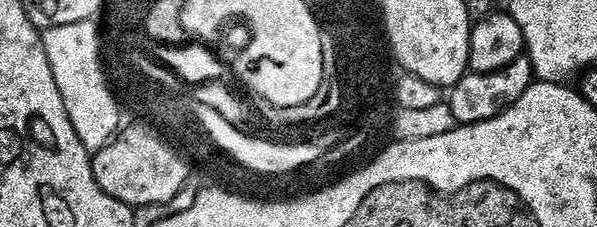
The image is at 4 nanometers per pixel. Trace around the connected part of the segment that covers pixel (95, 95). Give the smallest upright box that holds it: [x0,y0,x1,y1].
[42,21,122,151]

